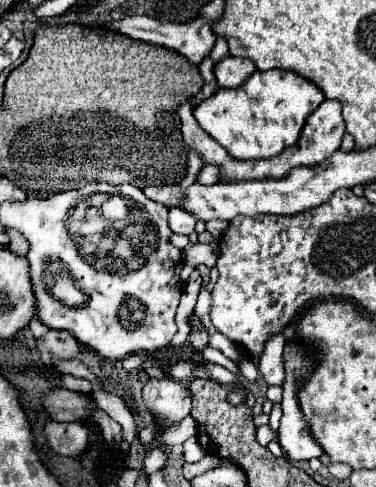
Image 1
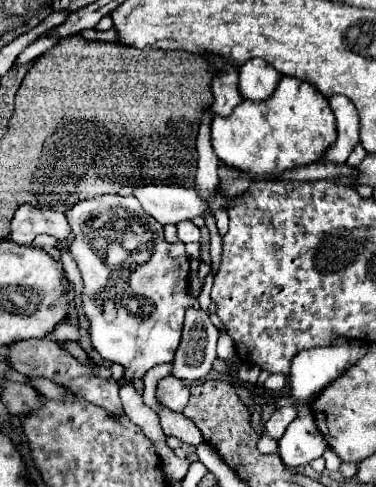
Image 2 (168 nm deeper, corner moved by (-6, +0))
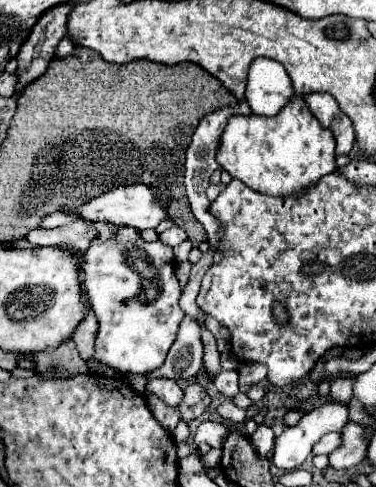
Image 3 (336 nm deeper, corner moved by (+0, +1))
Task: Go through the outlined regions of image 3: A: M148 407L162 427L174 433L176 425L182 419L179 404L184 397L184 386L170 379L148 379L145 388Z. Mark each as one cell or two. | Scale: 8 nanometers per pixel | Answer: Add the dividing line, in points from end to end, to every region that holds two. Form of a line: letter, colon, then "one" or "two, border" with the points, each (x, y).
A: two, border (145, 394), (156, 395), (170, 406), (178, 407)

